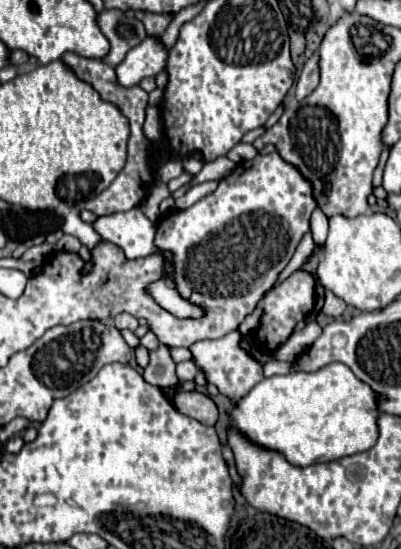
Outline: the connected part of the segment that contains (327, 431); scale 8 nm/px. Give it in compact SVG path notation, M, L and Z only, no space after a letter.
M333 362L317 372L295 372L263 378L229 410L231 428L249 442L275 450L293 466L331 462L369 450L377 442L375 392L347 366Z

